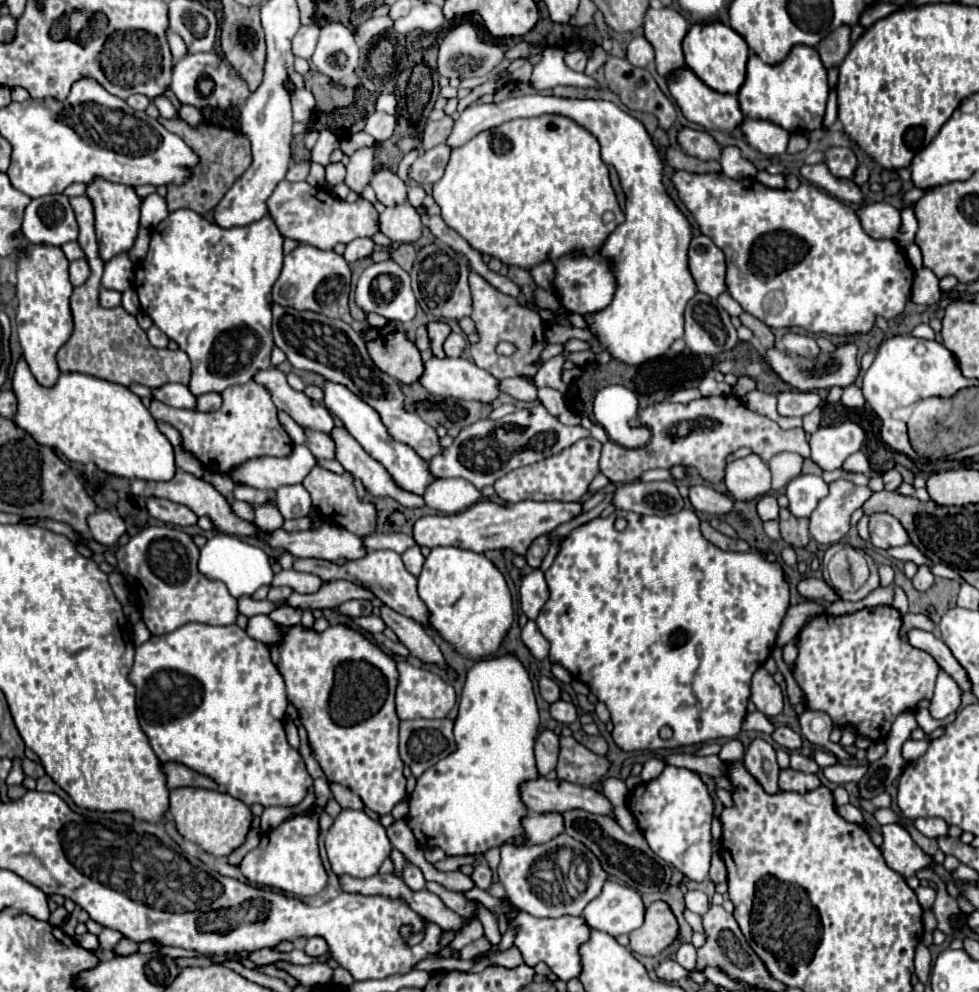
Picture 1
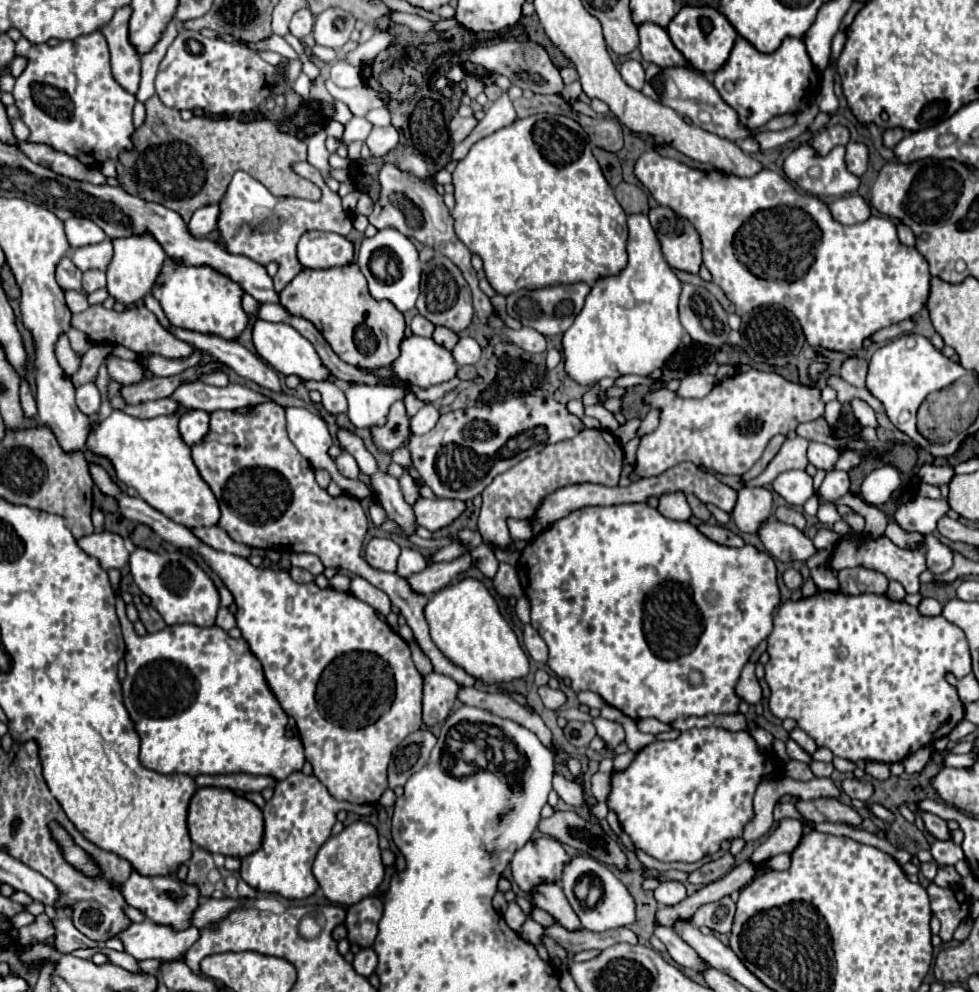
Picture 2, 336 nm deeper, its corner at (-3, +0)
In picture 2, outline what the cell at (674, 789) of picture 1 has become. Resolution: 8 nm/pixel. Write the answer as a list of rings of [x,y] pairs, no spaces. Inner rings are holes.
[[[693,728],[693,730],[685,730],[679,734],[679,738],[675,740],[665,740],[665,742],[651,742],[649,746],[645,746],[643,750],[639,750],[633,758],[633,762],[625,768],[625,770],[619,770],[619,772],[613,772],[611,774],[611,790],[609,790],[609,796],[607,796],[607,806],[609,810],[613,810],[617,814],[617,820],[621,824],[621,828],[629,834],[629,838],[633,840],[635,848],[643,850],[645,854],[661,860],[661,862],[699,862],[703,860],[705,856],[711,856],[715,854],[719,848],[721,848],[721,842],[723,840],[731,840],[733,836],[731,834],[739,834],[739,838],[743,836],[743,828],[749,820],[753,820],[753,796],[755,796],[755,790],[757,786],[763,782],[763,780],[777,780],[777,778],[783,778],[785,776],[785,766],[773,756],[773,752],[761,752],[755,738],[747,732],[747,730],[739,730],[739,732],[731,732],[731,730],[725,730],[725,728]]]

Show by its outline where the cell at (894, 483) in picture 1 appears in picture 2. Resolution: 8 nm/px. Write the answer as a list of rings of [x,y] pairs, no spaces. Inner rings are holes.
[[[925,464],[919,470],[919,478],[923,482],[927,482],[927,484],[933,484],[933,486],[949,484],[953,476],[955,476],[955,472],[953,472],[951,466],[931,466],[931,464]]]

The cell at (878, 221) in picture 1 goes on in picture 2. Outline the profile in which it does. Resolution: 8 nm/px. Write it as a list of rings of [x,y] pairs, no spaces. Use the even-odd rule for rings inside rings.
[[[857,194],[831,200],[827,206],[831,210],[831,216],[841,224],[859,224],[859,222],[865,222],[865,218],[871,216],[869,206]]]

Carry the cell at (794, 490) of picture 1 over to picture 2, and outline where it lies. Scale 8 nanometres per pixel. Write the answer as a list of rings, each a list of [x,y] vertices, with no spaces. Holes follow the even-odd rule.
[[[789,470],[779,474],[771,488],[793,506],[803,506],[813,496],[813,478],[805,470]]]

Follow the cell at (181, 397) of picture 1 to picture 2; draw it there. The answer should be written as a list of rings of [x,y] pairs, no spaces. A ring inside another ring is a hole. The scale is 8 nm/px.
[[[107,356],[105,360],[109,376],[119,384],[137,384],[143,380],[143,368],[137,362],[121,360],[117,356]]]

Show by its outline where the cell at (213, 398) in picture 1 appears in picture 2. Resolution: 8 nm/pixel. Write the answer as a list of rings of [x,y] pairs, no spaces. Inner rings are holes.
[[[189,410],[179,420],[179,434],[187,446],[199,444],[209,432],[209,414],[203,410]]]

